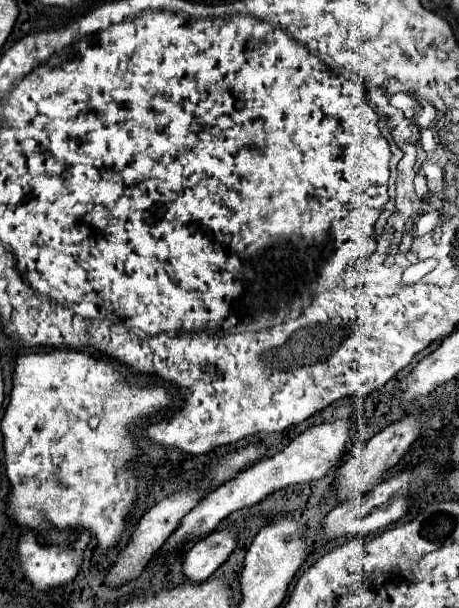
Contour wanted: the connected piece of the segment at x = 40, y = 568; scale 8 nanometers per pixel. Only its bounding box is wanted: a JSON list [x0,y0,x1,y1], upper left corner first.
[18,533,90,591]

